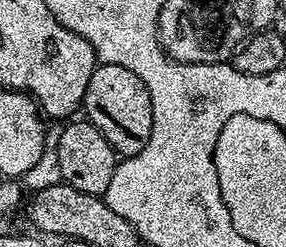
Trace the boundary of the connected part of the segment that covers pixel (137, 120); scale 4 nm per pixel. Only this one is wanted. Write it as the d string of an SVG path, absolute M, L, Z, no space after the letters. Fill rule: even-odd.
M98 64L92 78L88 78L82 108L85 119L94 124L104 138L108 138L119 157L135 156L148 146L152 134L152 98L148 98L148 86L144 86L132 70L124 70L124 66L115 64Z

